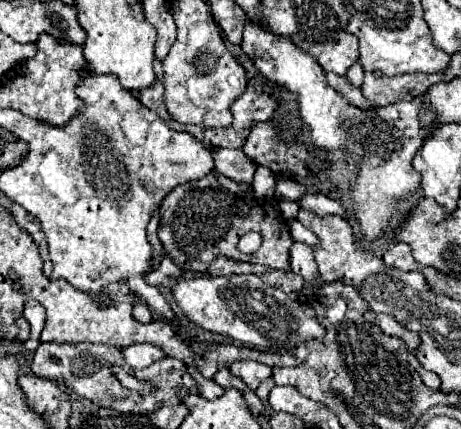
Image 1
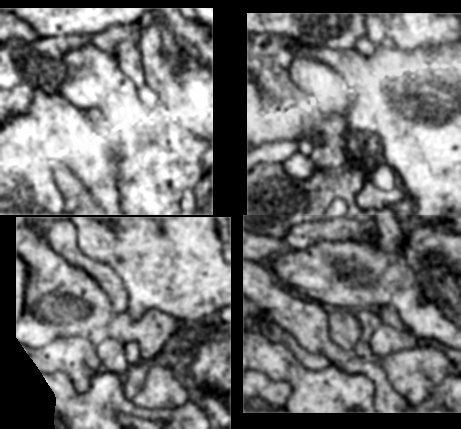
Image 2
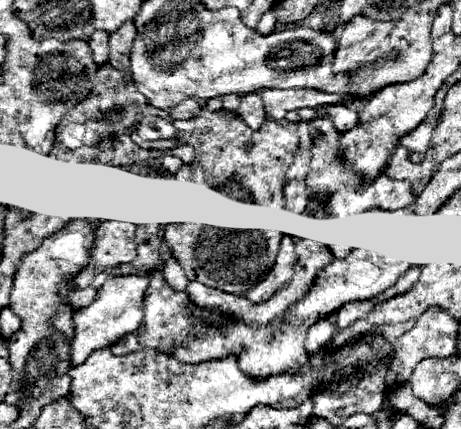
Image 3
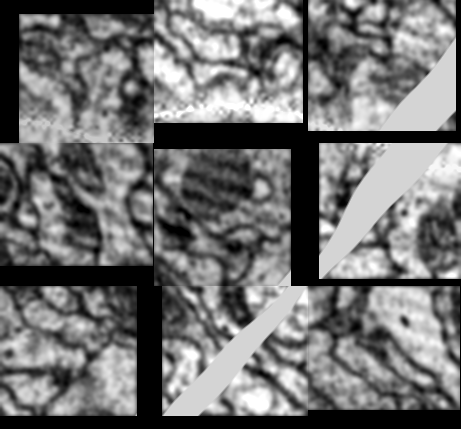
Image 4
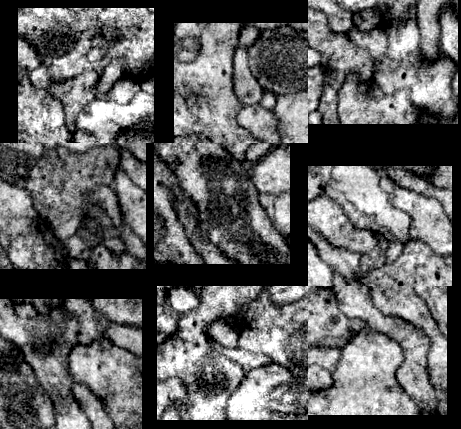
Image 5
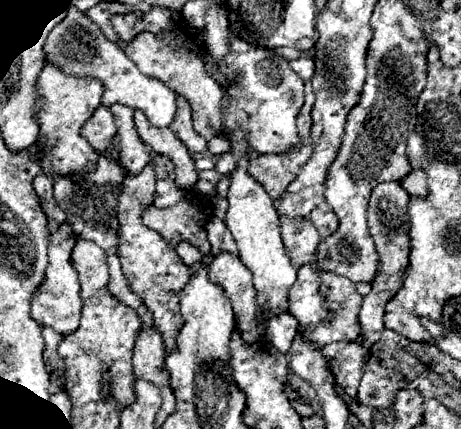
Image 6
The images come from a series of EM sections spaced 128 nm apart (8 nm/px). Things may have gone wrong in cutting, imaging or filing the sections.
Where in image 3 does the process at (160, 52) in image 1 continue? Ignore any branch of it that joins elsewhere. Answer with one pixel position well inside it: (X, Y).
(84, 298)

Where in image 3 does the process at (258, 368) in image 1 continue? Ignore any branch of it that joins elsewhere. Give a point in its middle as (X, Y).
(344, 192)

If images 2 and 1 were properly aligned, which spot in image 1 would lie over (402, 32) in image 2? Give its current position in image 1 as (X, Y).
(396, 66)

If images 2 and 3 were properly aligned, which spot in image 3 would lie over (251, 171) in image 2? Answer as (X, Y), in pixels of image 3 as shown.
(182, 255)

